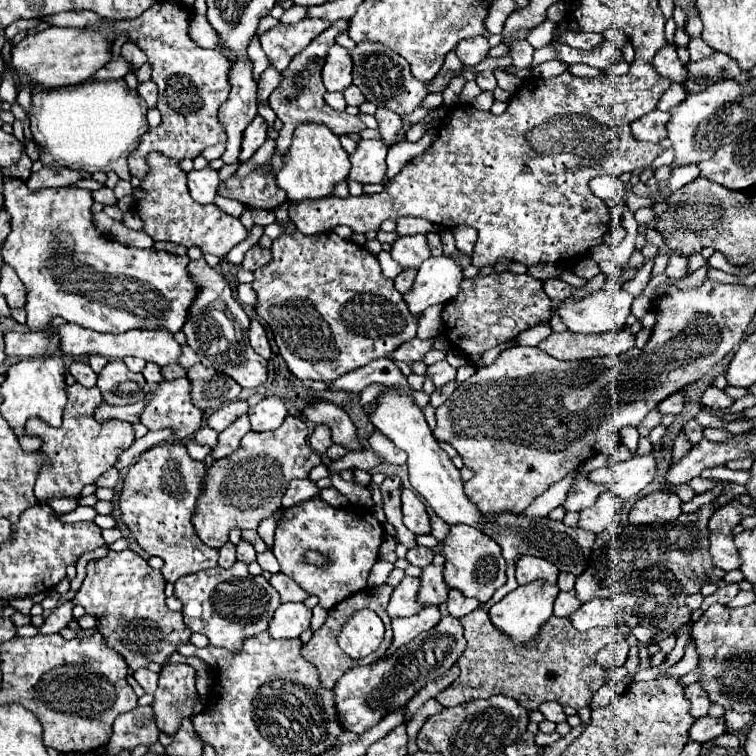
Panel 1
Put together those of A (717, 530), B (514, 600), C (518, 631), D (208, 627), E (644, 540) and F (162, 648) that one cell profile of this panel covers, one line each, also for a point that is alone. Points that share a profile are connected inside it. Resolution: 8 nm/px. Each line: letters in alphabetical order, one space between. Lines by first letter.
A
B C
D
E
F

